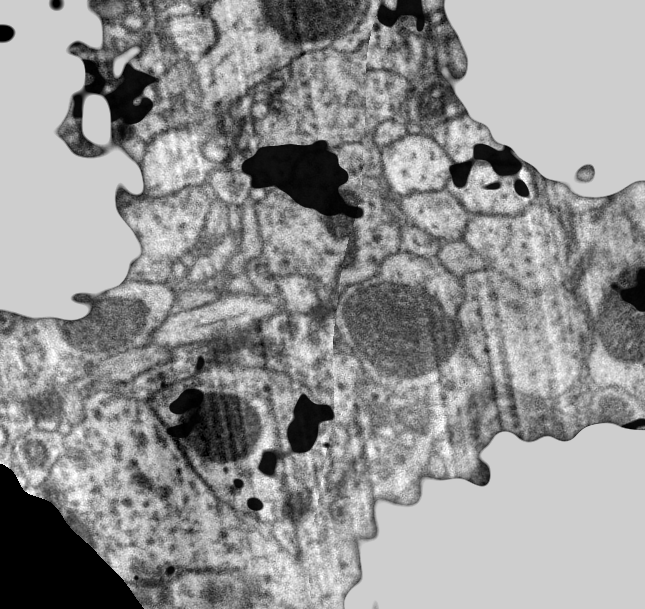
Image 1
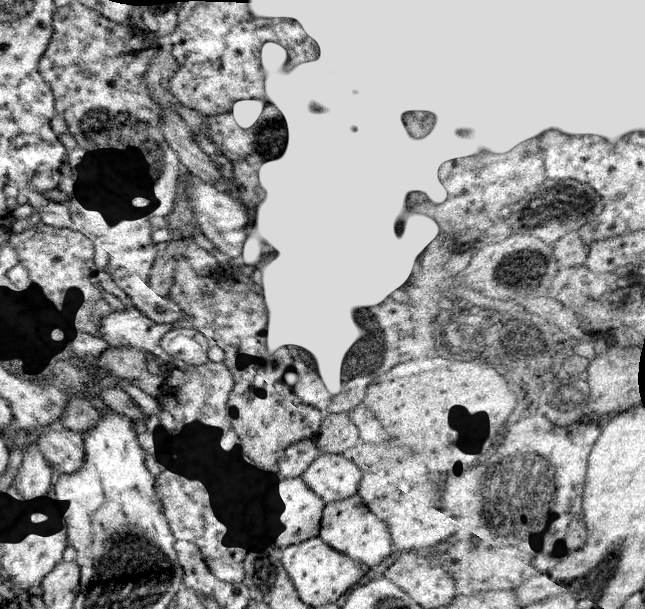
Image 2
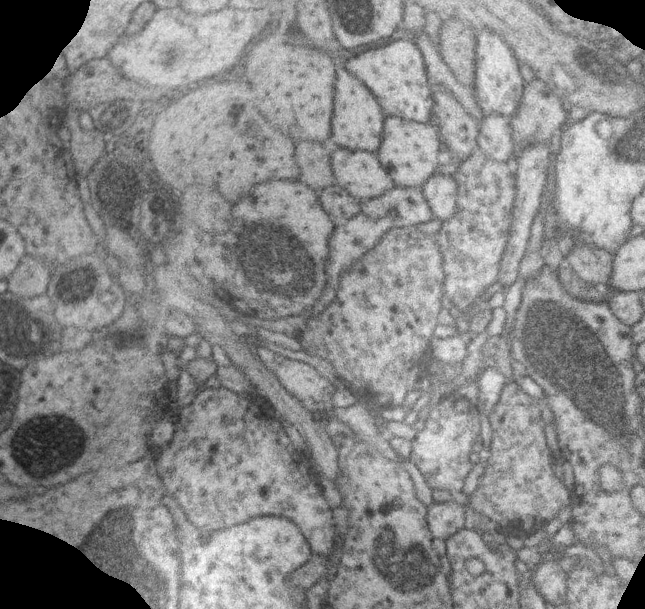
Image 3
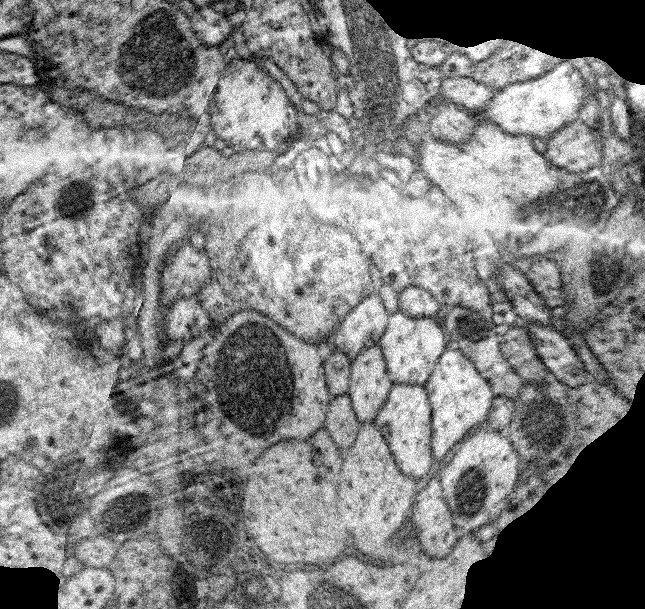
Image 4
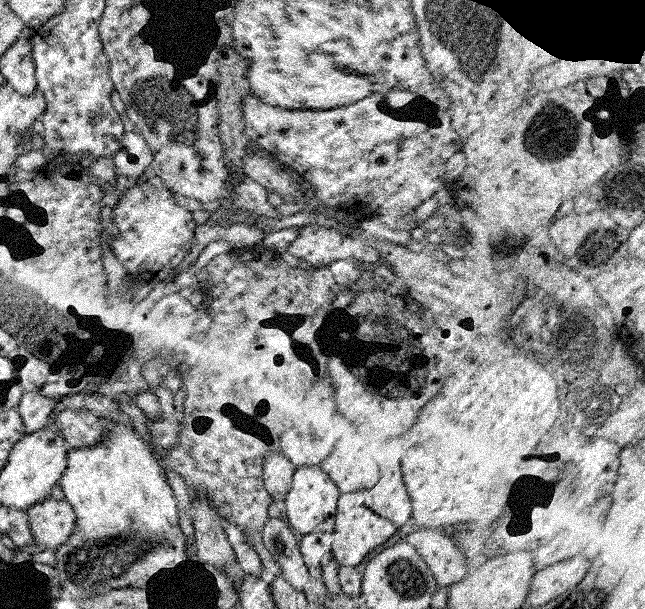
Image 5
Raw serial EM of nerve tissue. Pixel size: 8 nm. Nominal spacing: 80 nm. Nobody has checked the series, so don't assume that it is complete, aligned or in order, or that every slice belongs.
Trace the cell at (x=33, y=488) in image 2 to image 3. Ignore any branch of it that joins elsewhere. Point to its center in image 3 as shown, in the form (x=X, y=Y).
(x=627, y=306)

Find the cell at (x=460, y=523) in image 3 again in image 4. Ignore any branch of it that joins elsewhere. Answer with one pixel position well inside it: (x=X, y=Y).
(x=213, y=27)

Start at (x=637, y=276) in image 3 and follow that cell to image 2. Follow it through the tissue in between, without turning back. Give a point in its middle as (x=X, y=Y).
(x=30, y=550)

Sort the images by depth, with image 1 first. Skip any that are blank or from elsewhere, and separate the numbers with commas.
1, 2, 4, 5, 3

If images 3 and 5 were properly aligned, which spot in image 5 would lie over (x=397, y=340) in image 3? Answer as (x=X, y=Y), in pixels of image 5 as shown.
(x=246, y=310)

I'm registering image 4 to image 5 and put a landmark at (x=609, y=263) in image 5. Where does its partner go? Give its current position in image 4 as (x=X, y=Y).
(x=129, y=528)

